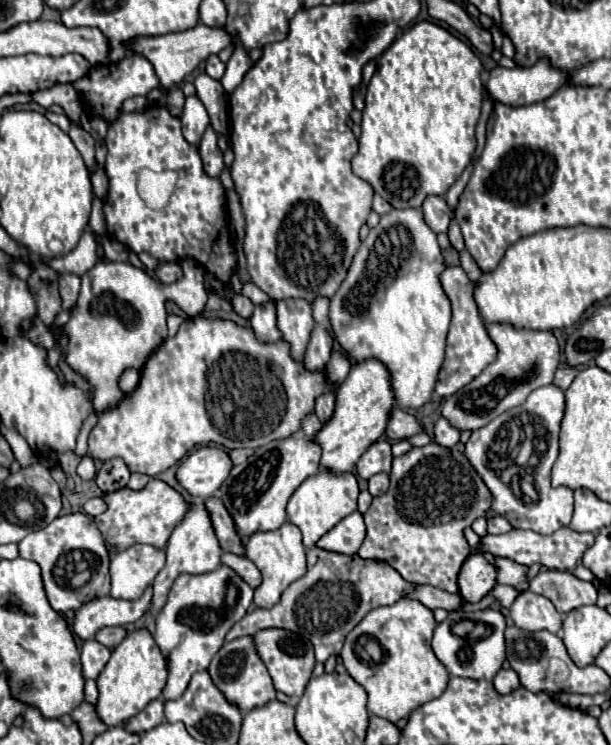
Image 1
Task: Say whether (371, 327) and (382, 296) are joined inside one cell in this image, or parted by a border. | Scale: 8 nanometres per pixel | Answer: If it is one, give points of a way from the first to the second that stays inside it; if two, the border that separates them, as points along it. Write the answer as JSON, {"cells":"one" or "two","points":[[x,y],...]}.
{"cells":"one","points":[[370,327]]}

